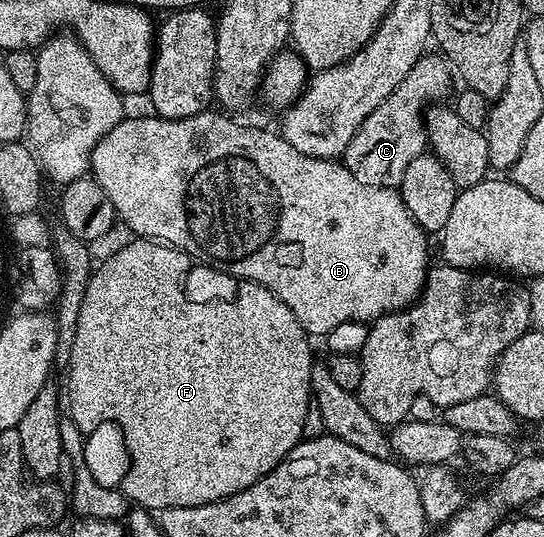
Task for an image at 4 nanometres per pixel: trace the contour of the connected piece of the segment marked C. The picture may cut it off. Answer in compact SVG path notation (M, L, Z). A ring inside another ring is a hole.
M436 55L420 56L398 88L367 115L351 138L343 155L343 163L364 184L397 188L403 174L407 174L407 166L411 166L415 158L426 155L425 113L430 106L444 101L441 99L448 94L453 80L455 84L455 72L449 61L444 55Z

